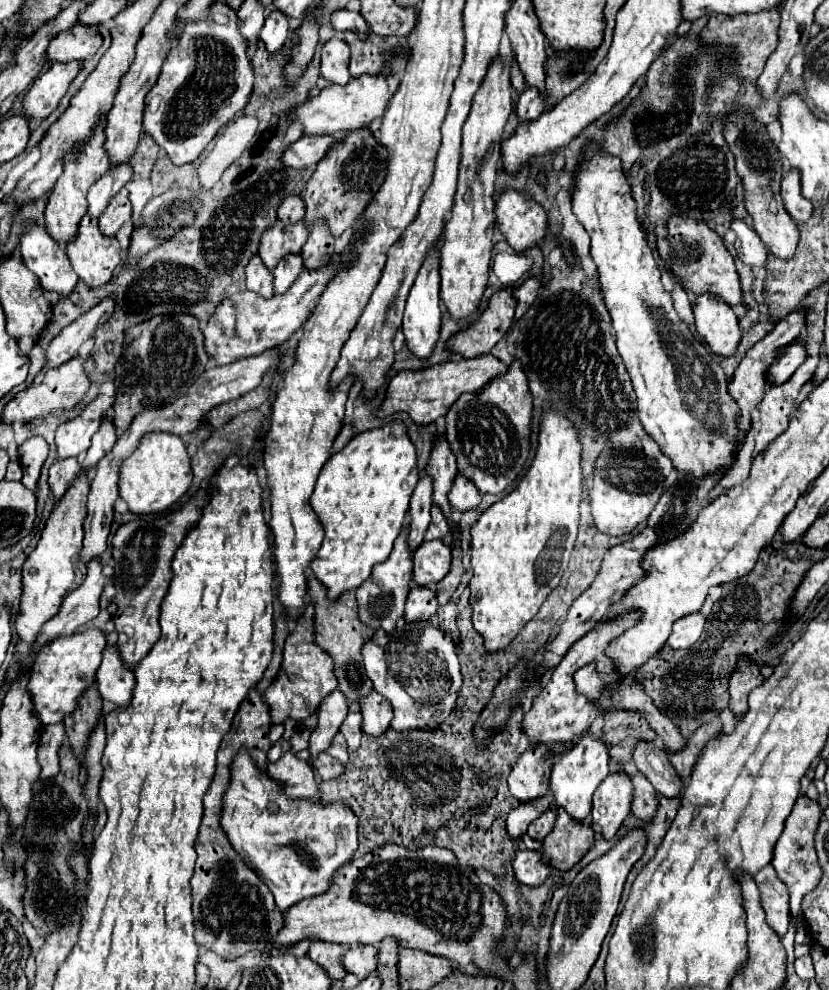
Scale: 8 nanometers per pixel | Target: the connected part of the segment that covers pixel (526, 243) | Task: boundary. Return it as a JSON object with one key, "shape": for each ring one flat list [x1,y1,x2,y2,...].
{"shape":[[506,189,496,201,496,225,506,243,522,253,544,237,546,213,536,201,526,199,524,193]]}

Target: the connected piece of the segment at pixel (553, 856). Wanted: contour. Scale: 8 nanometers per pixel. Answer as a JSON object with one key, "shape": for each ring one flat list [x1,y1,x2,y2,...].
{"shape":[[560,809,556,815,558,817,554,829,544,839,542,859,552,869,570,871,592,847,594,829,590,825,584,827,582,823,572,821,572,817,564,809]]}

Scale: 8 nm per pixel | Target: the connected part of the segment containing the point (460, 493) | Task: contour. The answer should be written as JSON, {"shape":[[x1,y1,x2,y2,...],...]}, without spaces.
{"shape":[[516,359,508,365,508,371,500,375,500,379,492,379,492,383,484,387,484,391,460,395,460,399,450,407,446,415,446,439,456,455,458,471,462,473,454,477,452,489,448,493,452,507,460,511,474,509,478,507,482,499,480,491,482,493,502,493,518,485,518,481,524,477,530,465,530,423,532,423,532,395,528,391,528,379,524,371,520,371,520,363,516,363]]}

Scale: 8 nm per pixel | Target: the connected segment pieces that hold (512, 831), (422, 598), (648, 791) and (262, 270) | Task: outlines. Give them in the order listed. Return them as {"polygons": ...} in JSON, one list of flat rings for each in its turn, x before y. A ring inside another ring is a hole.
{"polygons":[[[544,795,542,799,534,799,532,803,522,803,518,807,514,807,508,817,506,817,506,829,510,839,520,839,526,833,526,827,542,815,542,811,550,809,550,799,552,795]],[[412,587,406,599,404,619,408,623,428,621,428,617,436,613,436,609,438,609,438,601,436,601,436,591,432,587]],[[634,771,634,773,628,773,630,779,632,779,632,785,634,785,634,799,632,799,632,813,642,819,642,821,648,821,656,815,656,807,658,807,658,801,656,801,656,791,652,787,652,783,648,783,648,779,640,773,640,771]],[[252,257,252,263,246,265,246,287,248,291,256,291,262,297,272,297,272,273,264,267,260,257]]]}

